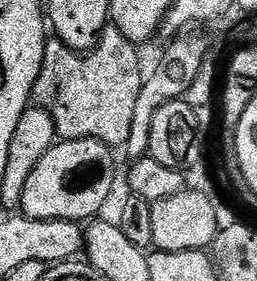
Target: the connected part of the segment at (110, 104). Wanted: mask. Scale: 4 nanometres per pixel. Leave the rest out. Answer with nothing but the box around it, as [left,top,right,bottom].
[33,25,141,145]

